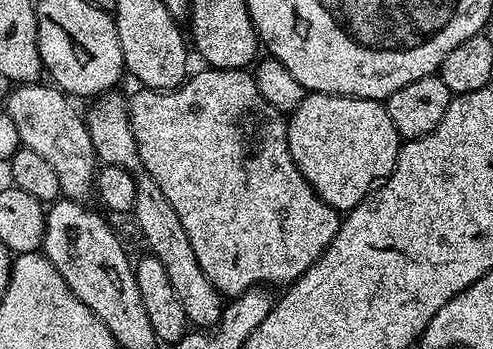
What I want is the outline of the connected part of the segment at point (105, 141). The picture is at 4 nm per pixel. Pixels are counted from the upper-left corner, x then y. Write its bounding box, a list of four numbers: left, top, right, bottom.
[85,90,224,330]

